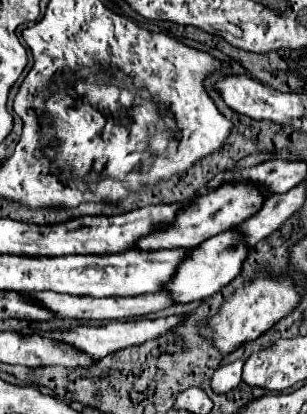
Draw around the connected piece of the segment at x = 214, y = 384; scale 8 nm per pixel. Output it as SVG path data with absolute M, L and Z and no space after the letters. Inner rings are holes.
M235 361L219 367L211 377L211 389L215 393L227 393L235 389L241 383L241 371L243 371L243 361Z

